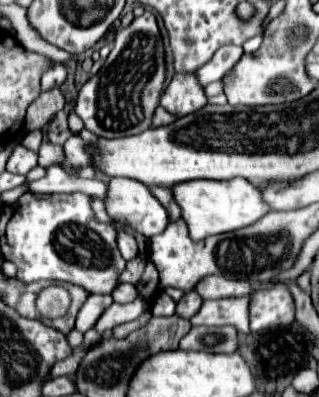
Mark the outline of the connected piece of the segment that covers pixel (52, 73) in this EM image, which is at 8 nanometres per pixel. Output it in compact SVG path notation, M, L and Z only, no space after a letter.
M50 59L50 63L52 63L52 67L46 69L44 75L42 75L42 89L44 91L50 89L50 87L60 87L64 83L64 79L66 79L64 65L58 63L58 61L52 61L52 59Z

